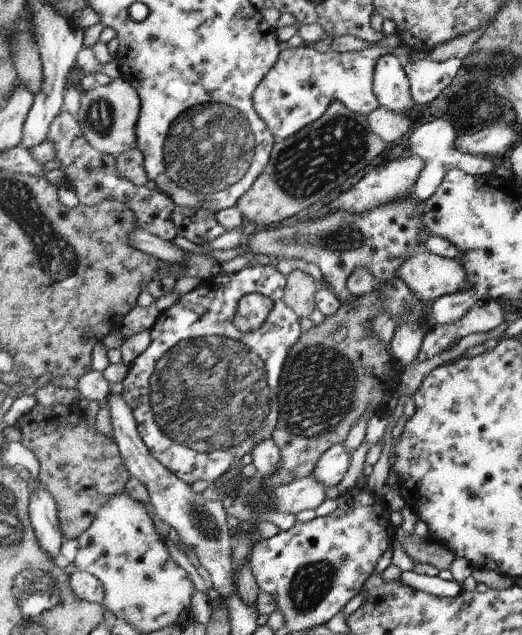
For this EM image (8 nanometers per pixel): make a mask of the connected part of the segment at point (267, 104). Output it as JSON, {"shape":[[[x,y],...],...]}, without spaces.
{"shape":[[[386,36],[377,45],[363,51],[337,53],[329,48],[322,53],[308,45],[287,48],[280,52],[275,66],[268,71],[264,84],[256,89],[256,112],[264,116],[271,132],[280,138],[288,138],[317,121],[330,110],[334,102],[344,104],[352,112],[368,116],[380,107],[374,91],[374,74],[378,60],[388,50],[402,45],[398,36]]]}

